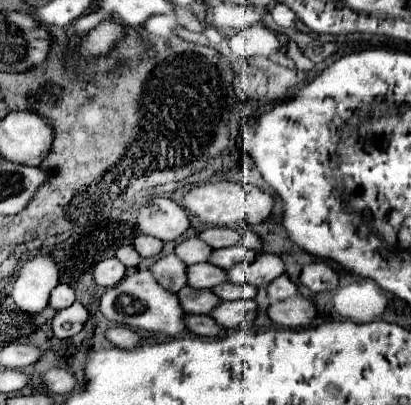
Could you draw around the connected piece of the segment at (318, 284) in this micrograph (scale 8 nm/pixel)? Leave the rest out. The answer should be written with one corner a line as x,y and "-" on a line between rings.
314,261
302,269
300,281
314,293
330,291
338,287
338,273
326,261

